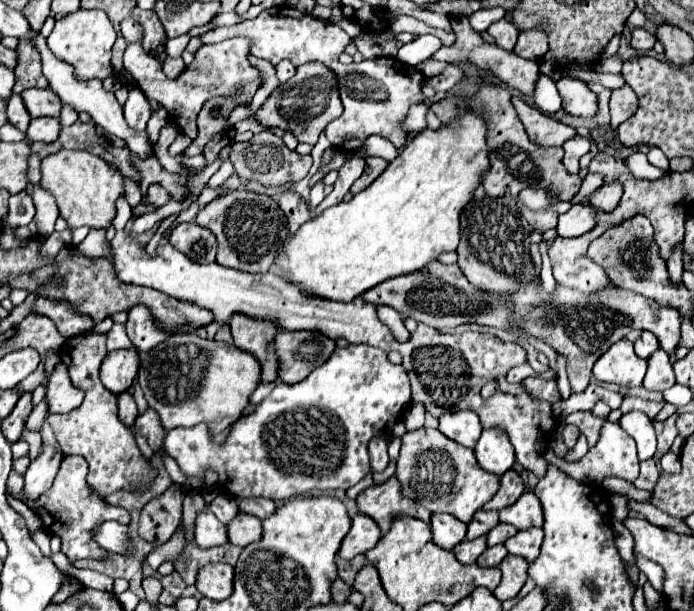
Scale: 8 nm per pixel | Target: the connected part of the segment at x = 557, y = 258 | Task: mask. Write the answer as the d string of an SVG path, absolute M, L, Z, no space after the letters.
M587 233L575 239L557 237L549 247L549 259L553 265L553 277L559 285L579 289L585 293L615 287L607 277L605 271L587 257Z

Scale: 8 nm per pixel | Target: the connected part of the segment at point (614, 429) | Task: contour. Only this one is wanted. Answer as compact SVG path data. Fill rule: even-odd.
M605 421L605 425L601 427L599 433L599 441L595 447L591 447L587 451L587 455L577 461L577 463L567 463L563 458L558 458L554 451L549 448L549 443L543 443L537 446L537 452L544 457L549 463L556 465L562 471L571 475L577 481L589 481L589 483L601 483L605 477L615 475L621 477L625 481L635 481L639 475L639 459L637 459L637 449L635 449L635 441L621 429L619 423L611 423Z

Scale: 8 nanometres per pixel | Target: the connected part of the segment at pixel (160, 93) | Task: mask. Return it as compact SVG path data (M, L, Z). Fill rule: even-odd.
M127 17L121 21L121 35L127 41L123 63L125 63L125 69L137 81L137 87L149 99L161 101L161 105L165 105L169 117L175 119L177 125L183 129L183 133L191 139L197 137L195 119L205 101L209 101L213 97L233 97L235 105L249 107L255 91L263 83L259 69L255 65L251 65L251 61L249 61L253 41L249 41L247 37L235 37L235 39L227 39L227 41L221 41L215 45L201 45L199 51L195 53L193 63L187 65L185 71L181 75L177 75L175 79L167 79L161 69L161 63L145 53L141 44L143 27L135 19Z

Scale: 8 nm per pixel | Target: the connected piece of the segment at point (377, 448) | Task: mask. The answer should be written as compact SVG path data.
M373 437L369 441L369 457L371 457L371 471L383 471L389 463L387 455L387 441L383 437Z

